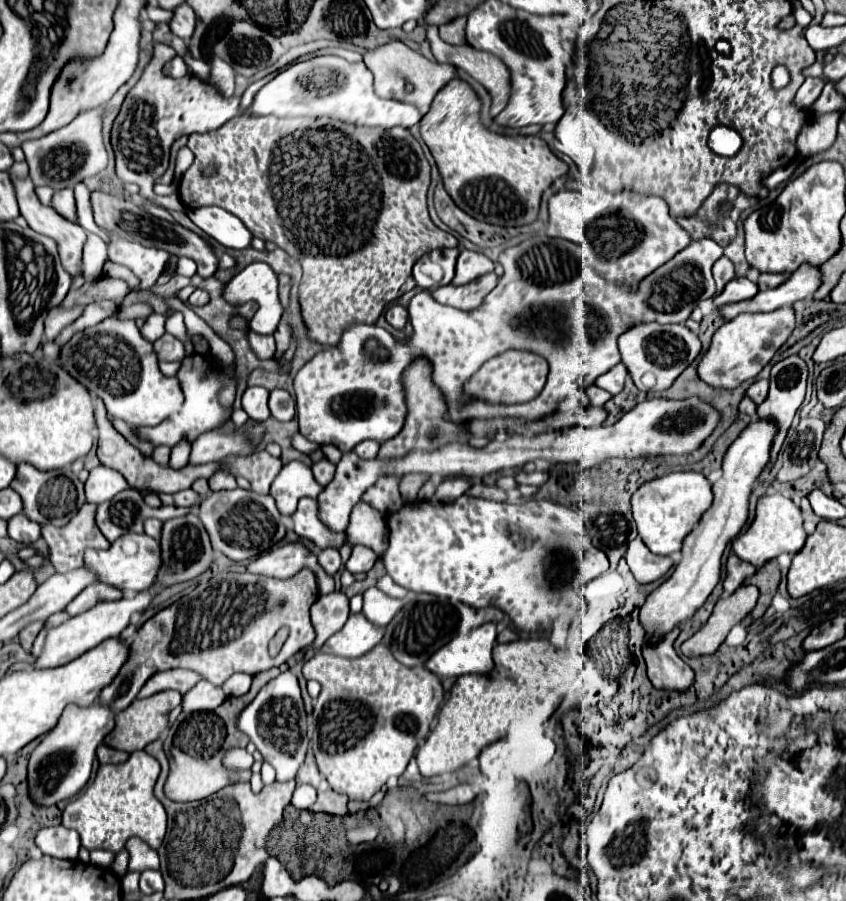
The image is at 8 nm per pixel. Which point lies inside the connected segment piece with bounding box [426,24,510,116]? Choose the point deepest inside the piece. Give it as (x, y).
(492, 73)

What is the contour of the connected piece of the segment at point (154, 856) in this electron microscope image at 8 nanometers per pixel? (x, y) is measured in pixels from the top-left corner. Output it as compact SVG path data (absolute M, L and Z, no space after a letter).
M130 838L126 842L126 850L130 854L130 860L128 860L128 870L130 872L142 872L146 868L152 868L152 870L158 870L160 868L160 860L158 860L158 852L152 850L146 842L142 842L140 838Z

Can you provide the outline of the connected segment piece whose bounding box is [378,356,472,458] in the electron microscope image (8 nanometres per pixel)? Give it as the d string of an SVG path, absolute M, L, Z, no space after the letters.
M418 356L410 362L410 366L402 372L402 386L404 386L406 406L408 406L404 428L394 438L382 442L378 458L402 458L412 450L432 452L432 450L438 450L440 446L446 446L456 440L468 440L472 436L462 424L456 424L446 418L448 402L442 396L442 390L438 390L438 386L434 386L432 382L432 362L428 358Z

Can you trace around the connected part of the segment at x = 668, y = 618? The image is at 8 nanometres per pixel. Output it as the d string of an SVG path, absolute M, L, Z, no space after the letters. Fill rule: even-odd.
M754 418L740 436L730 444L724 454L722 476L712 486L714 500L710 510L706 510L698 526L682 540L680 562L672 576L664 580L644 602L640 610L640 624L646 630L644 644L658 644L670 630L678 628L682 622L690 620L698 608L708 600L722 572L722 554L730 540L734 540L748 520L748 500L754 482L770 462L770 448L774 436L778 434L778 424L768 418Z

